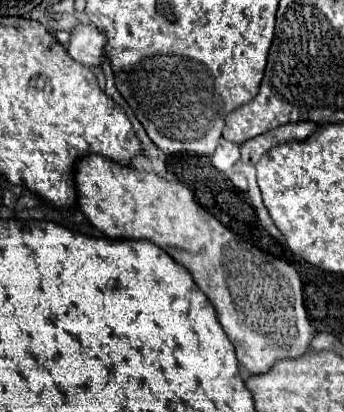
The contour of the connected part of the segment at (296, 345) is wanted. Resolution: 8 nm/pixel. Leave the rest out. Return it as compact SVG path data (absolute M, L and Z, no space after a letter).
M87 155L77 163L75 173L77 193L79 193L79 207L85 217L109 239L147 239L169 253L177 263L181 263L197 283L197 287L209 297L213 303L219 323L223 325L229 341L235 347L239 363L251 375L263 375L283 359L297 359L307 349L315 335L307 319L307 311L303 305L303 291L301 291L301 277L285 259L273 257L263 253L261 249L249 245L247 241L239 239L233 231L221 225L211 213L205 215L205 209L195 201L193 193L181 185L165 181L163 177L123 167L115 161L109 161L101 155Z

